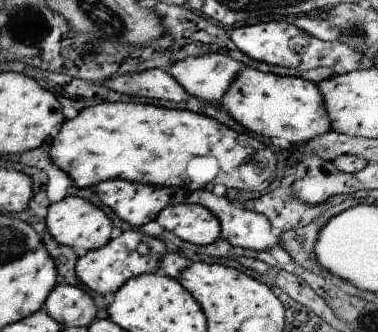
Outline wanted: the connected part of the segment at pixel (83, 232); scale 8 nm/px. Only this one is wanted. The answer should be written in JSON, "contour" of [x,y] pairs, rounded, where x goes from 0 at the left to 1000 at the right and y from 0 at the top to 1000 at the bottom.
{"contour":[[[177,587],[167,602],[135,611],[119,657],[130,705],[159,735],[183,747],[225,747],[230,756],[257,753],[291,729],[294,663],[267,627],[246,620],[230,599]]]}

